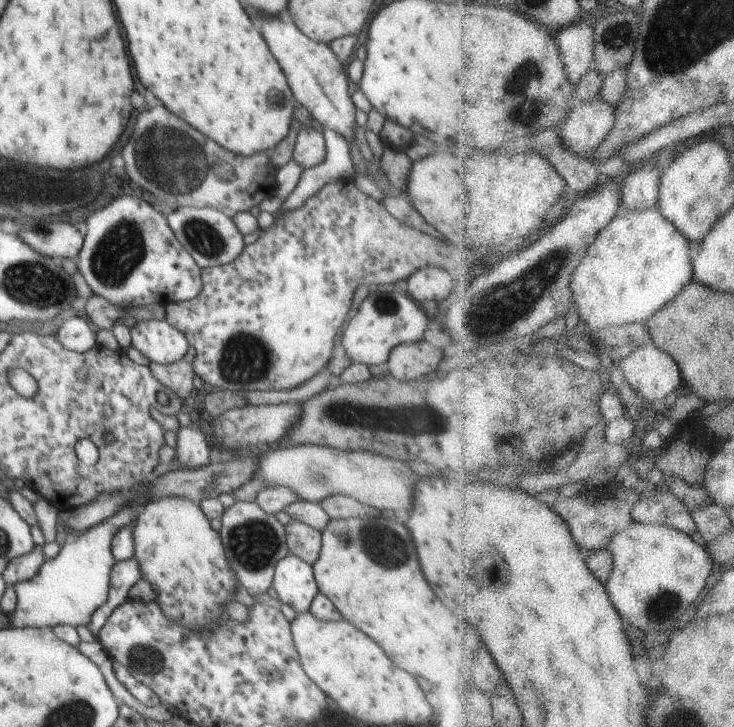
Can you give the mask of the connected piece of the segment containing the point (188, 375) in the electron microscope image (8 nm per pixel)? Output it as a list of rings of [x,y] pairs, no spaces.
[[[184,359],[172,364],[151,362],[149,368],[158,382],[182,400],[188,398],[190,392],[194,390],[195,372],[193,366]]]

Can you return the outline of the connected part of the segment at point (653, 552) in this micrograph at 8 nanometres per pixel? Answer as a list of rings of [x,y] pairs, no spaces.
[[[634,521],[624,532],[615,536],[609,548],[614,553],[615,569],[607,584],[608,592],[624,620],[644,632],[660,633],[682,625],[695,610],[694,604],[706,586],[710,586],[717,565],[711,551],[700,546],[687,532],[658,523]]]

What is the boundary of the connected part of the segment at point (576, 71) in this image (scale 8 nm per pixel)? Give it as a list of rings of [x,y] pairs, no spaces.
[[[582,19],[564,29],[557,37],[563,52],[563,60],[567,64],[571,88],[574,90],[582,82],[582,78],[596,65],[594,28]]]

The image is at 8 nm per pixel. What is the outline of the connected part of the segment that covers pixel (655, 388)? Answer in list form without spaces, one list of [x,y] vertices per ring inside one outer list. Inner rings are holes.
[[[651,342],[639,346],[631,355],[620,360],[619,364],[626,380],[636,390],[638,396],[648,403],[656,402],[656,400],[664,401],[672,392],[682,393],[685,389],[684,371],[675,361],[675,357]]]

